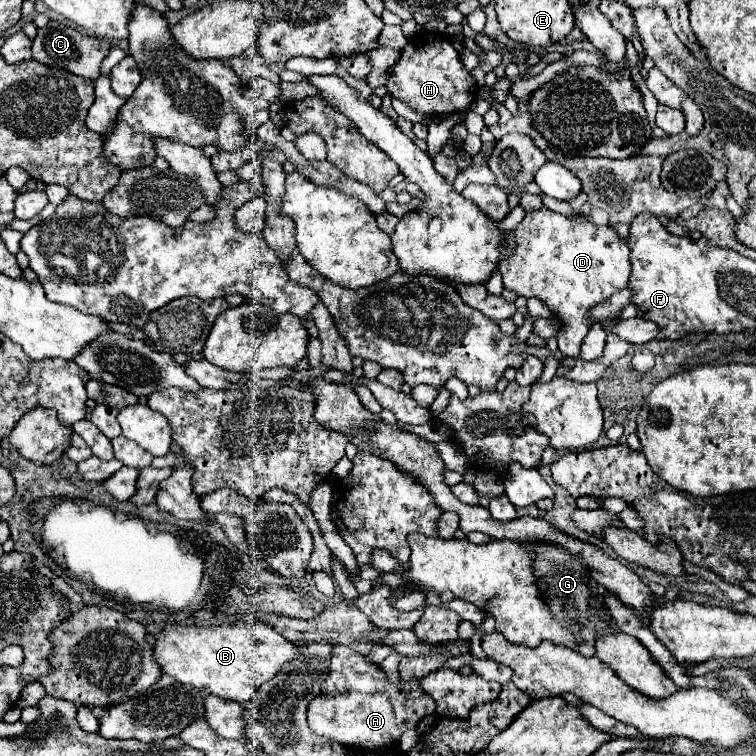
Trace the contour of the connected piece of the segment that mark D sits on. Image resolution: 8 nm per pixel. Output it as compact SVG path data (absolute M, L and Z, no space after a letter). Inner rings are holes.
M545 206L527 212L523 222L511 230L511 240L515 240L515 252L507 260L499 260L503 286L507 288L501 296L511 302L517 294L543 300L565 322L565 328L557 334L559 350L577 358L581 342L593 324L587 316L589 308L627 288L631 270L627 242L609 226L595 226L583 216L567 218Z

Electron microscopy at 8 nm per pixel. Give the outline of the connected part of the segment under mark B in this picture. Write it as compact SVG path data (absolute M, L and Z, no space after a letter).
M239 622L223 626L165 626L161 638L153 642L155 660L163 672L181 684L195 686L203 694L215 694L231 702L249 702L255 690L275 678L283 664L295 660L301 648L263 622Z

